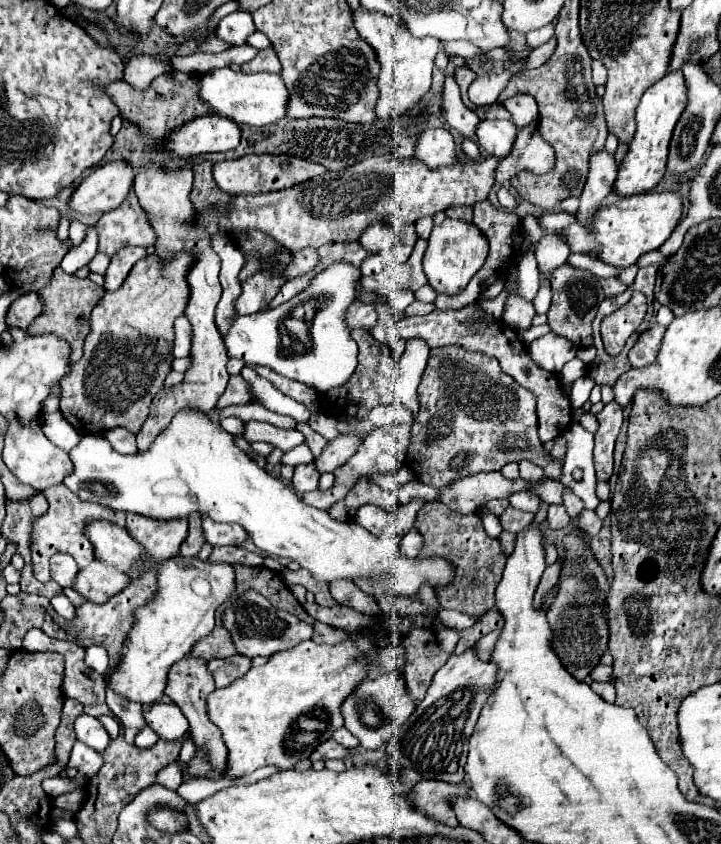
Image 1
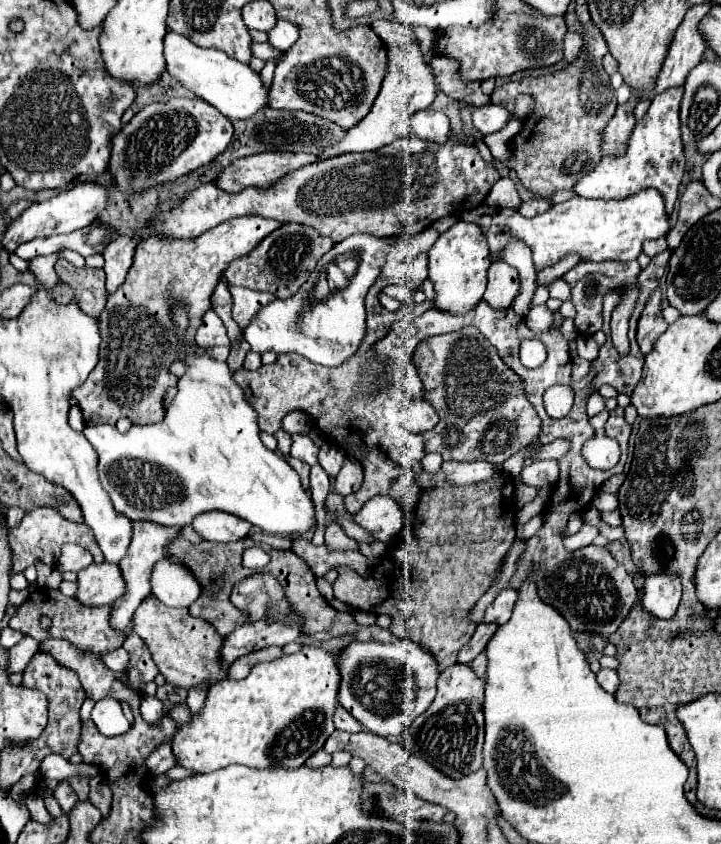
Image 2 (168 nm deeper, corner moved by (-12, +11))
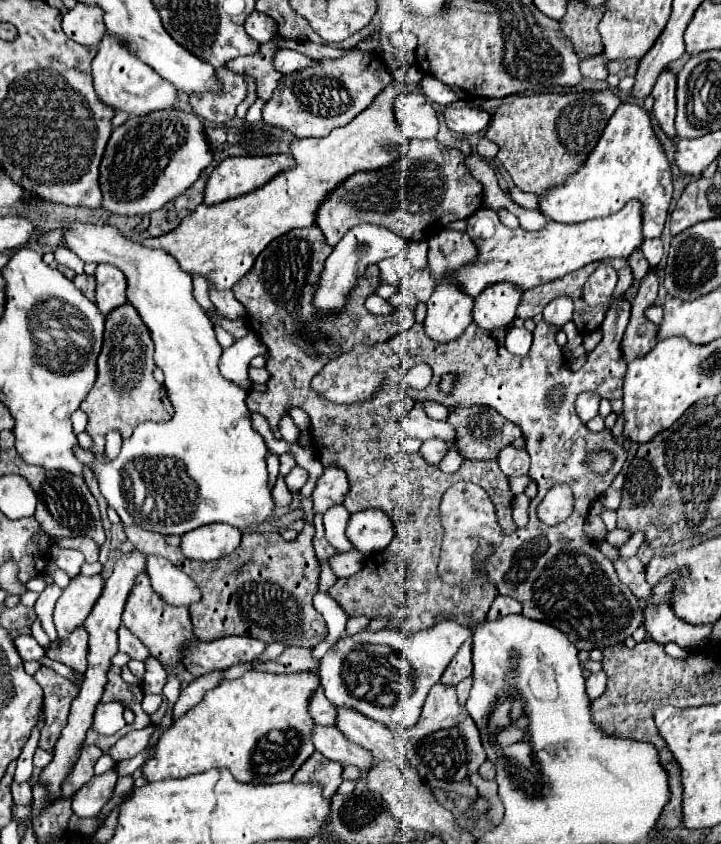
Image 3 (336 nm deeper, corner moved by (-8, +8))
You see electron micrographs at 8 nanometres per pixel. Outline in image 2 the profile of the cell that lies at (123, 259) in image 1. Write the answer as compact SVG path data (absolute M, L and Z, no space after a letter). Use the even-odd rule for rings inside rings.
M117 237L103 253L105 257L105 273L107 273L107 291L113 293L123 281L125 281L125 275L129 271L129 267L133 265L133 251L137 247L137 241L141 239L135 239L135 237Z

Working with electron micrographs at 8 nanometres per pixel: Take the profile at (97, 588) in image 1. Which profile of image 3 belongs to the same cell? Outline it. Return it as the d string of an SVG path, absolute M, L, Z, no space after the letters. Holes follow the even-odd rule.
M101 574L89 576L89 578L87 576L71 578L71 584L63 590L53 612L53 622L57 628L59 640L65 640L75 628L79 628L85 622L93 604L101 596L103 584L105 582Z

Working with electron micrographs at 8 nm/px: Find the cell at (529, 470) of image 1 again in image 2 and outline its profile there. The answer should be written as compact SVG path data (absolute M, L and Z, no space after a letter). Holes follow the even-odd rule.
M543 459L543 461L533 461L531 465L523 467L521 471L521 479L525 485L531 487L547 487L553 489L557 483L557 475L559 475L559 467L557 467L557 459Z

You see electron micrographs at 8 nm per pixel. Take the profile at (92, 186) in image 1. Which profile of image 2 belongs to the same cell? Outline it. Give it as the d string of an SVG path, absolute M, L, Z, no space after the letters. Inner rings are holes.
M81 181L75 183L71 189L61 191L57 197L41 203L33 203L29 209L21 213L19 219L13 219L5 231L3 237L3 247L11 255L17 245L37 239L37 237L51 237L51 235L61 235L61 233L71 233L75 229L91 225L97 215L105 209L109 201L109 189L97 181Z

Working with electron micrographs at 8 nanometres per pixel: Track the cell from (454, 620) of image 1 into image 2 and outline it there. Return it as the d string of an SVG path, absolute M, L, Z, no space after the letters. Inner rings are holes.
M511 587L503 589L501 595L497 595L497 599L487 607L485 611L485 623L499 623L503 625L509 617L511 617L511 609L515 605L515 591Z

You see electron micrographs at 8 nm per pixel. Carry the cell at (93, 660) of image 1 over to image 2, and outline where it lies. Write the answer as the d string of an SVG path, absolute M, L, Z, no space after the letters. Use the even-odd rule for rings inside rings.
M119 647L119 649L113 649L113 651L103 653L101 659L103 659L103 663L109 663L113 671L125 671L127 661L129 661L129 655L125 653L123 647Z

